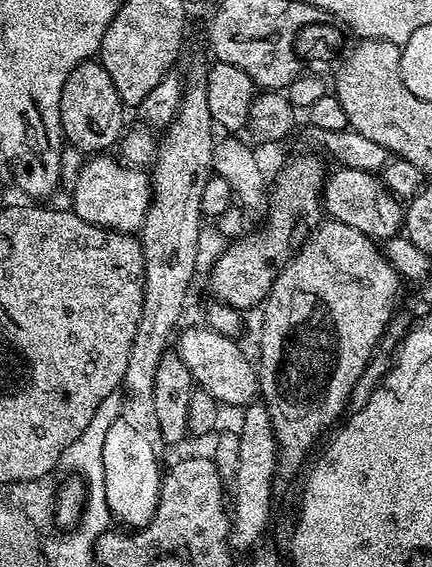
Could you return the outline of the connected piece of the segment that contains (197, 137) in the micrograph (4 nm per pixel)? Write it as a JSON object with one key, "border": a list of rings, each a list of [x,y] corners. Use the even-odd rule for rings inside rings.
{"border":[[[190,63],[184,70],[182,104],[169,127],[165,128],[163,135],[166,136],[163,139],[161,136],[157,144],[152,160],[154,171],[149,172],[151,202],[140,232],[145,265],[144,305],[125,369],[121,416],[108,429],[102,452],[105,500],[111,516],[128,529],[146,527],[159,503],[162,468],[158,465],[154,443],[159,444],[161,438],[154,409],[154,379],[160,361],[168,351],[168,341],[171,342],[179,326],[190,283],[198,271],[196,246],[204,223],[204,187],[214,170],[212,157],[216,142],[216,124],[208,109],[207,70],[207,64],[202,63]],[[128,415],[144,415],[144,423]]]}

